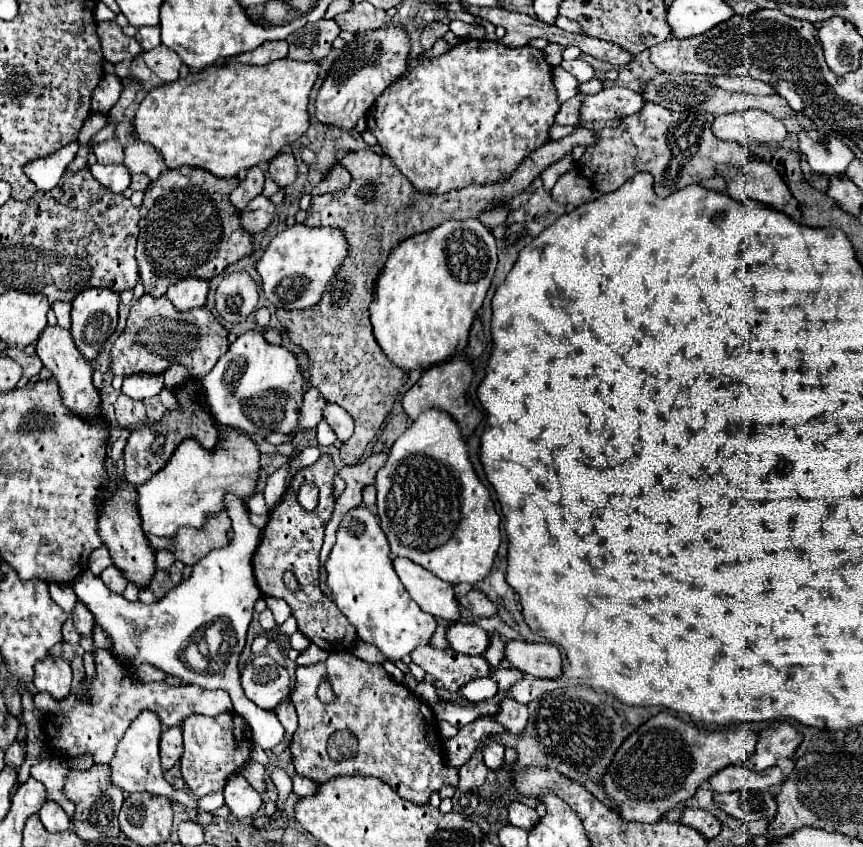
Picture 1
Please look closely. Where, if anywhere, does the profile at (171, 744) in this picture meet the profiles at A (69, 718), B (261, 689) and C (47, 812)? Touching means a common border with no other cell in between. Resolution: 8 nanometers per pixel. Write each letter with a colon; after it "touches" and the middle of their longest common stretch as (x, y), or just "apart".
A: touches (173, 725)
B: apart
C: apart

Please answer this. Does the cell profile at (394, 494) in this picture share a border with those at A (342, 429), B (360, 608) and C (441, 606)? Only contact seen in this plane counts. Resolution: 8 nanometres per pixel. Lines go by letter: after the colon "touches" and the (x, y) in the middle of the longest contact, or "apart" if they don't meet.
A: apart
B: touches (386, 535)
C: touches (426, 568)

